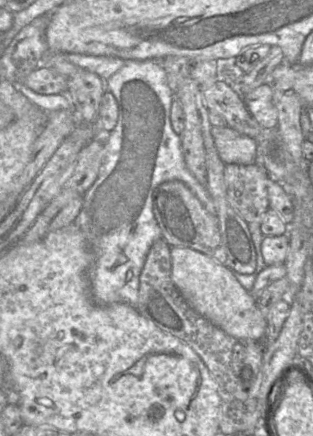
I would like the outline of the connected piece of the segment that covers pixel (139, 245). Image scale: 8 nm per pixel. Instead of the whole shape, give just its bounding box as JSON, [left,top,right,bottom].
[52,53,215,308]

